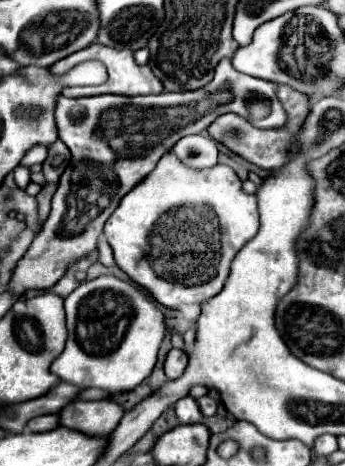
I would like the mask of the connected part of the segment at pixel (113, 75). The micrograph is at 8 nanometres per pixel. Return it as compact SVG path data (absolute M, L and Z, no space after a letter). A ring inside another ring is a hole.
M92 43L90 47L78 51L78 53L72 53L68 55L66 59L54 63L50 67L52 73L66 73L68 69L72 69L74 65L82 63L82 61L88 61L88 59L98 59L102 61L106 67L108 67L108 81L100 87L68 87L64 89L64 95L66 97L90 97L90 95L102 95L102 93L116 93L116 95L150 95L150 93L160 93L162 91L162 83L156 79L156 75L150 71L148 65L138 65L132 57L132 51L126 51L126 49L114 49L114 47L104 47L100 43Z

